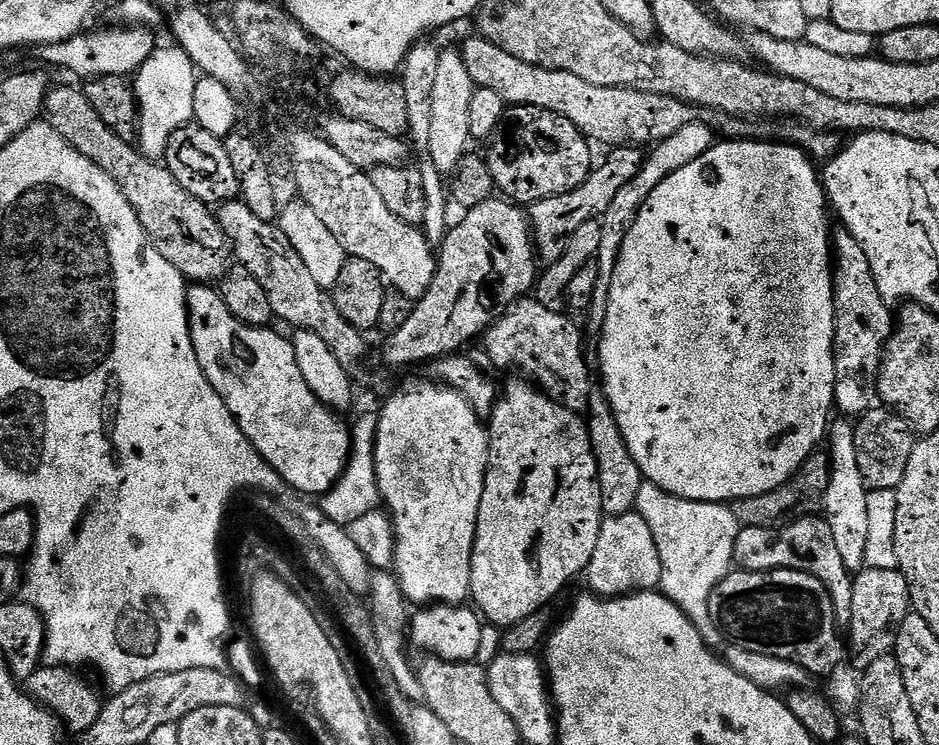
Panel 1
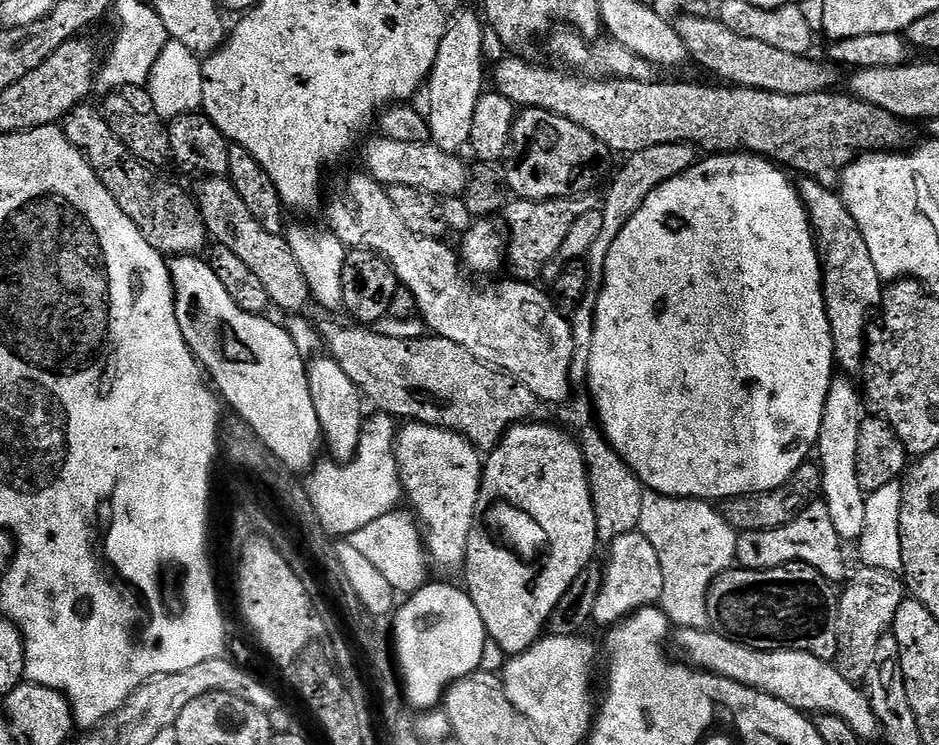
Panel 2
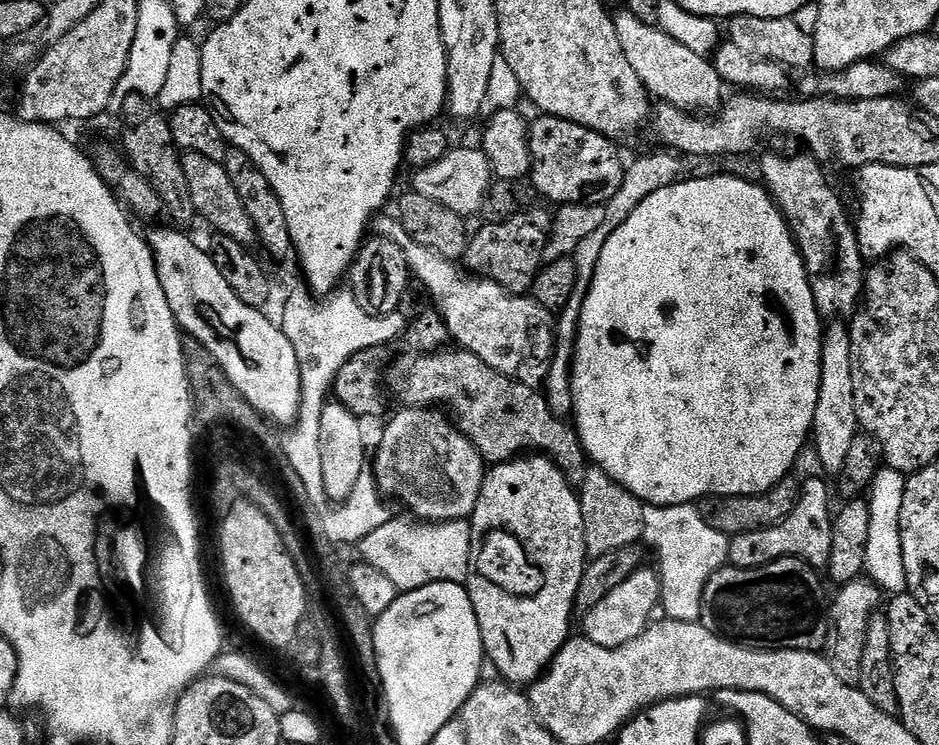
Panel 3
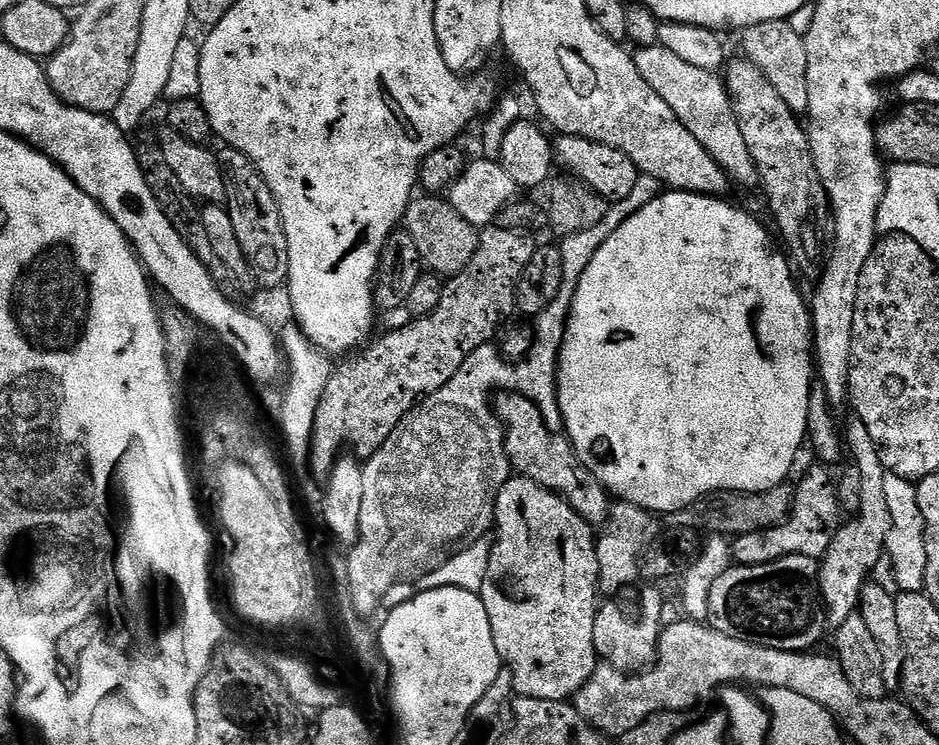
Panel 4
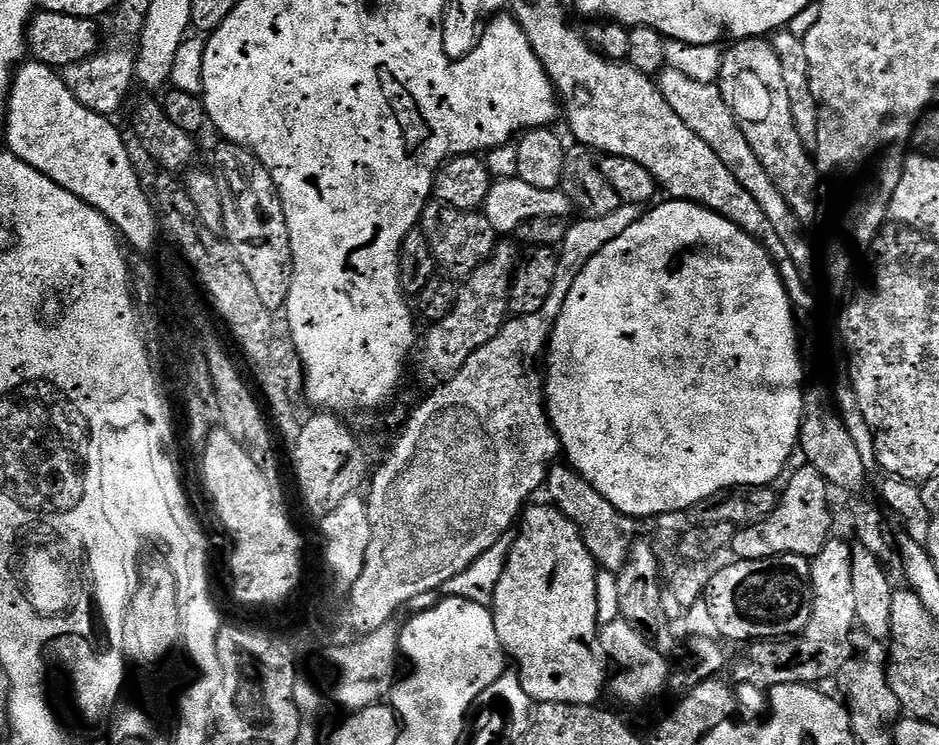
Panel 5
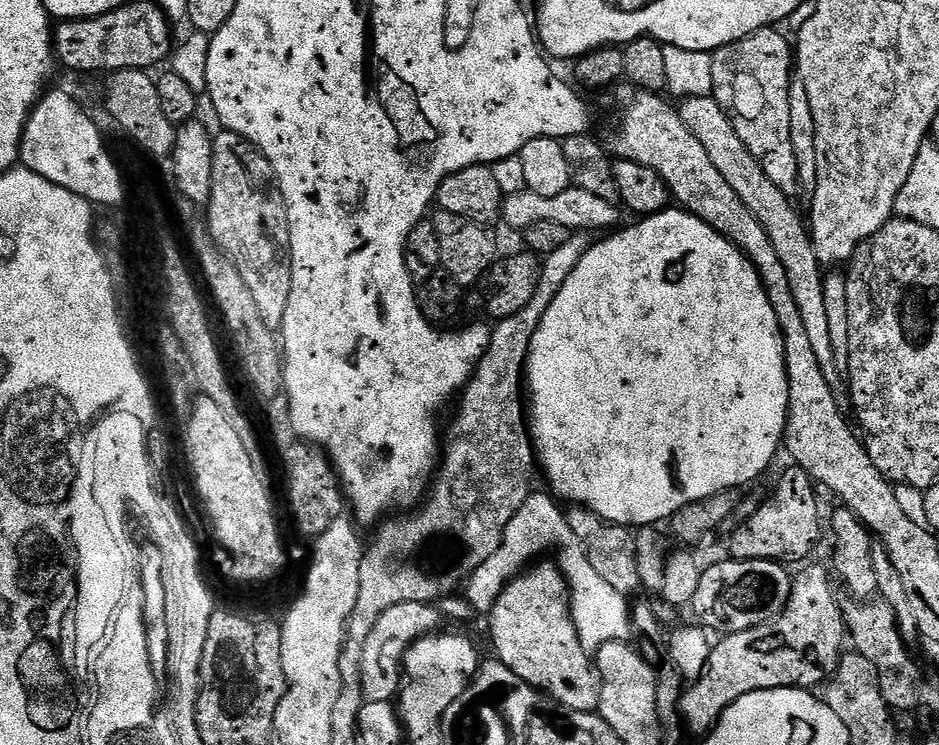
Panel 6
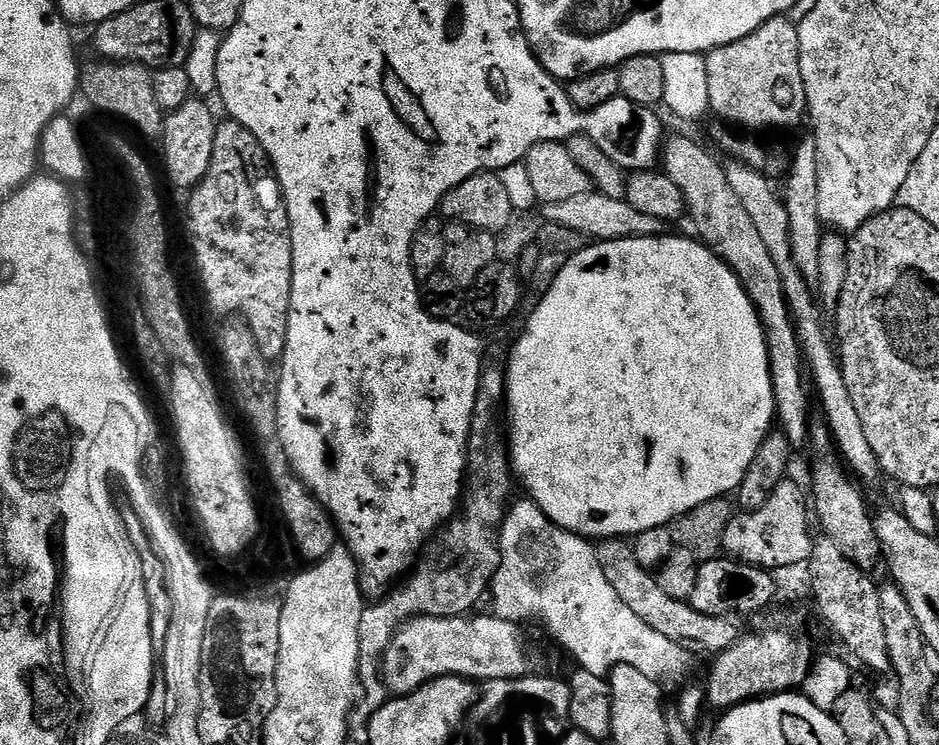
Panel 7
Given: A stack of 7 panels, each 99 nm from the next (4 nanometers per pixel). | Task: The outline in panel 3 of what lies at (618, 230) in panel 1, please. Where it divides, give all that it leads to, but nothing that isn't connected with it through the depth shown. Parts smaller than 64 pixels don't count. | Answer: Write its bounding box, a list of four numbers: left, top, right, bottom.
[552,150,682,369]

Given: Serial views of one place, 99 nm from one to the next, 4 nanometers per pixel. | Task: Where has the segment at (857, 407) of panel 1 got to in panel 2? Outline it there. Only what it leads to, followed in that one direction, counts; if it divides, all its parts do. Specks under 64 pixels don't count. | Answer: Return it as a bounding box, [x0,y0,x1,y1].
[798,178,885,374]

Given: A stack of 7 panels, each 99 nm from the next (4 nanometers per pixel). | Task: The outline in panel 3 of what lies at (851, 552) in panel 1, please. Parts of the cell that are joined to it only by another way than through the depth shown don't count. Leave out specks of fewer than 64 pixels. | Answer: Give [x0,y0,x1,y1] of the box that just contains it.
[810,322,858,474]

